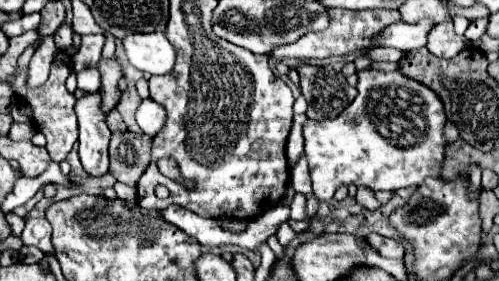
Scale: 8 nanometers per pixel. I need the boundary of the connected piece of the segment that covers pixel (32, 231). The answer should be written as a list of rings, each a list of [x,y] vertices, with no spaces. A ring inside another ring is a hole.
[[[26,218],[26,228],[24,228],[20,238],[22,238],[24,246],[36,246],[44,254],[54,256],[54,246],[50,242],[50,234],[52,234],[52,228],[50,228],[50,222],[46,218],[42,218],[42,220]]]

